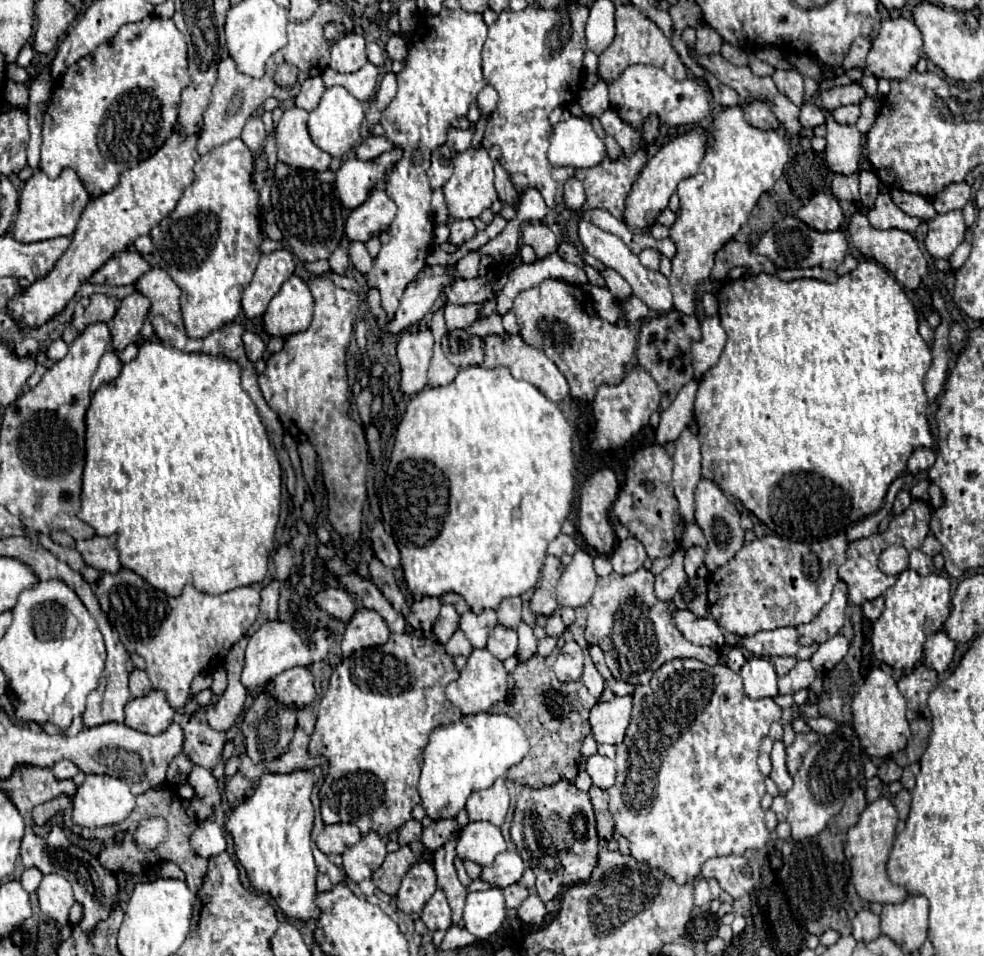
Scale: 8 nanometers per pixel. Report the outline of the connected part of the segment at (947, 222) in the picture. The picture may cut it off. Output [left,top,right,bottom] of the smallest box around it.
[925,210,965,258]

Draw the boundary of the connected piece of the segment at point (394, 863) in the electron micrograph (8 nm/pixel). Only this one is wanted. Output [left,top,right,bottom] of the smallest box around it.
[371,846,433,896]

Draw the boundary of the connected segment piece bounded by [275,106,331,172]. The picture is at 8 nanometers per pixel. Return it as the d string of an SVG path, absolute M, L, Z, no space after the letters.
M293 106L283 112L283 118L277 124L277 148L279 148L279 162L291 168L305 168L323 172L329 168L331 156L319 150L307 130L307 116L309 112Z

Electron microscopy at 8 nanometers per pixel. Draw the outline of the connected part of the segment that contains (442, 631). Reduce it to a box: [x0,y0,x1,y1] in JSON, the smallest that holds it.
[433,604,459,644]

